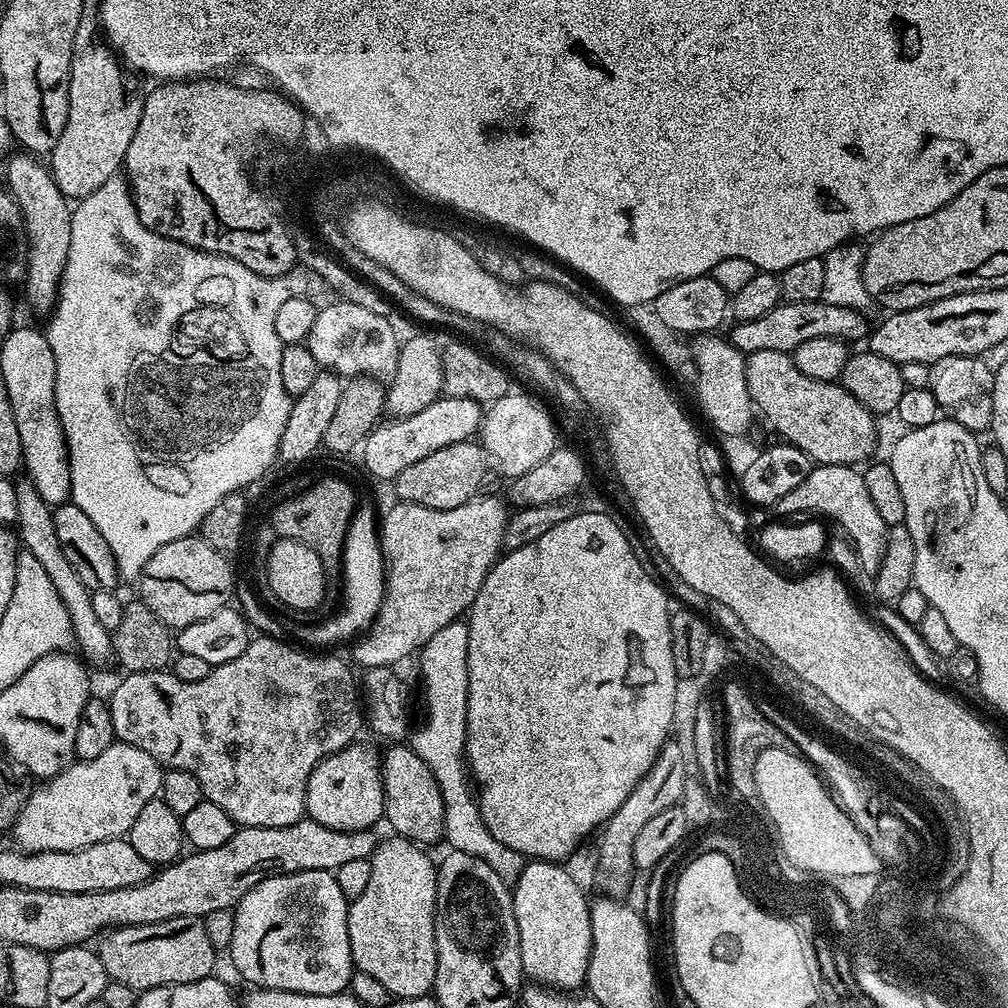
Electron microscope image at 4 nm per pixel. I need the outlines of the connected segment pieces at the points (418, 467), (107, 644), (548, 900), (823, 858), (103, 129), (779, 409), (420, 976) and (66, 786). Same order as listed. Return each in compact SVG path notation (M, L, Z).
M472 440L454 442L454 446L442 446L426 458L418 458L406 470L398 473L394 481L397 501L417 504L438 510L450 510L462 506L462 502L471 500L481 491L480 483L484 480L484 471L490 468L490 461L481 445Z
M20 478L15 481L15 502L17 509L15 511L16 523L15 529L18 533L21 545L29 552L34 554L34 558L42 564L43 572L47 578L52 581L54 590L57 590L58 596L62 598L62 604L66 607L66 612L70 616L72 634L75 645L81 654L81 657L87 662L104 662L110 660L113 655L111 633L99 624L95 617L94 606L91 605L91 589L85 586L78 574L74 571L74 566L66 559L66 554L59 545L58 532L54 527L53 509L38 494L38 490L26 478Z
M529 859L524 872L511 889L514 918L518 922L518 938L522 950L524 975L529 981L553 990L576 990L588 978L588 963L592 953L589 897L584 897L580 884L559 863L550 860Z
M787 748L762 750L758 762L754 762L754 782L758 800L766 806L770 818L775 818L779 836L784 836L784 848L802 866L817 870L870 870L880 859L872 848L871 839L864 837L865 829L837 803L821 773L803 755Z
M85 7L74 34L74 50L70 58L66 126L62 126L62 138L58 138L58 146L54 146L50 154L54 182L69 201L79 202L94 194L102 182L123 169L130 150L130 138L134 138L134 130L138 130L142 107L141 97L128 96L124 89L123 71L117 53L102 35L97 9Z
M778 350L747 353L744 365L753 405L759 415L761 412L768 419L781 441L802 449L817 465L860 466L873 459L877 417L840 383L808 378L798 370L789 353Z
M389 835L389 840L381 839L370 857L370 880L366 882L366 890L358 894L356 900L348 905L348 933L350 934L350 954L352 963L359 971L370 974L370 978L378 978L382 986L386 986L389 997L392 998L418 998L427 996L432 992L432 983L436 977L436 947L434 946L434 918L436 917L436 869L437 865L427 856L425 849L403 836Z
M113 742L103 754L98 754L98 758L73 762L63 772L45 779L41 788L33 787L28 792L27 800L15 821L15 843L27 853L73 852L98 842L127 837L142 806L159 797L164 774L165 769L157 760L150 758L146 750L138 750L132 744Z

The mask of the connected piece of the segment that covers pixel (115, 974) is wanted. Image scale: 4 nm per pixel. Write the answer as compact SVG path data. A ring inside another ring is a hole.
M198 916L170 918L166 922L129 928L114 928L100 942L98 955L109 981L130 986L137 994L154 986L198 982L213 975L212 967L215 966L218 956L218 949L210 946L206 926Z

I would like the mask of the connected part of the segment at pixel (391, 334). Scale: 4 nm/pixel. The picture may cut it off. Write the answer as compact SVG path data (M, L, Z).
M335 302L317 311L306 341L319 367L333 371L342 378L371 376L380 382L391 380L397 371L402 335L394 320L386 315L362 310L362 306Z

